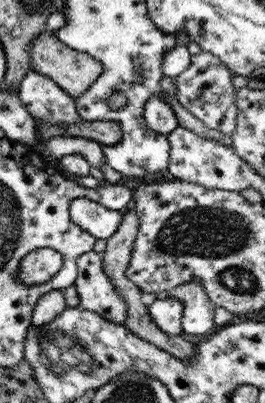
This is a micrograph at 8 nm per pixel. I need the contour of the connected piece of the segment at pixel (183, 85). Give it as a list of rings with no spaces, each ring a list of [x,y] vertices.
[[[203,51],[192,56],[190,65],[174,77],[178,89],[177,100],[209,128],[221,131],[228,136],[234,133],[238,113],[235,104],[237,90],[232,83],[231,76],[232,73],[227,65],[222,63],[219,57]]]

